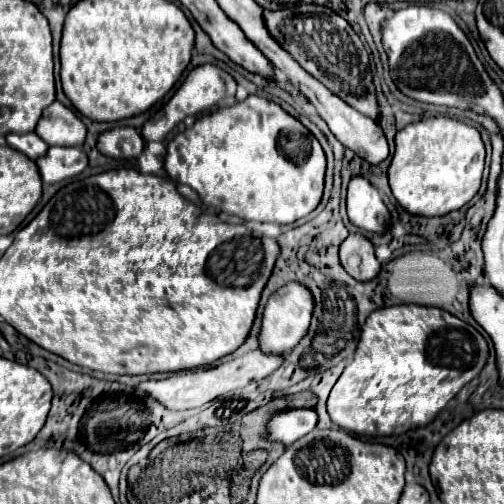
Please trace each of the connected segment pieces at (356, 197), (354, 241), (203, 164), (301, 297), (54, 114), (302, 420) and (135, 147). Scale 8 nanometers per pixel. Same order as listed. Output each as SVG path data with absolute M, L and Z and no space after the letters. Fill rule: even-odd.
M352 175L348 183L348 217L364 231L380 231L380 217L390 217L378 189L364 177Z
M350 233L340 245L342 267L360 281L374 279L380 271L380 263L374 255L374 245L360 233Z
M250 95L232 107L220 107L200 115L190 129L184 129L166 145L164 155L164 171L176 183L184 183L200 195L202 211L204 203L212 205L209 213L214 215L216 207L224 211L224 222L244 225L246 229L252 228L252 222L248 224L242 219L285 223L280 235L318 207L324 189L324 169L326 157L314 135L278 103L258 95ZM296 131L308 135L310 141L308 157L302 163L288 161L278 149L278 137Z
M288 283L280 287L266 303L262 313L262 325L258 333L258 349L264 351L264 355L284 355L292 351L298 341L308 333L310 317L312 317L312 295L310 291L300 283Z
M60 101L50 103L38 123L38 135L48 145L82 147L86 137L84 123Z
M284 409L270 415L266 423L264 437L270 443L290 445L296 439L310 433L318 423L318 415L314 409Z
M116 127L98 137L98 151L108 157L138 157L144 149L142 135L132 127Z

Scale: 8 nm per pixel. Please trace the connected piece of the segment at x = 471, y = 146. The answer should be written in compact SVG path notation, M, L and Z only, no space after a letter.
M432 117L406 125L394 137L396 151L388 167L392 195L412 215L440 217L464 207L480 189L484 143L480 133L450 117Z

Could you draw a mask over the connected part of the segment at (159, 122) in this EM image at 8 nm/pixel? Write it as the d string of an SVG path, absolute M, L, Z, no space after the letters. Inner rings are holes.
M204 63L194 67L188 77L184 79L184 83L180 85L180 89L172 95L172 99L166 103L161 110L155 113L142 127L142 135L146 141L164 141L164 137L174 129L174 125L178 121L182 121L188 115L198 115L202 111L206 111L208 107L214 107L216 103L220 103L220 99L224 99L226 95L226 87L224 83L228 83L228 97L232 97L236 93L236 81L232 75L228 75L224 69L212 65L212 63Z

